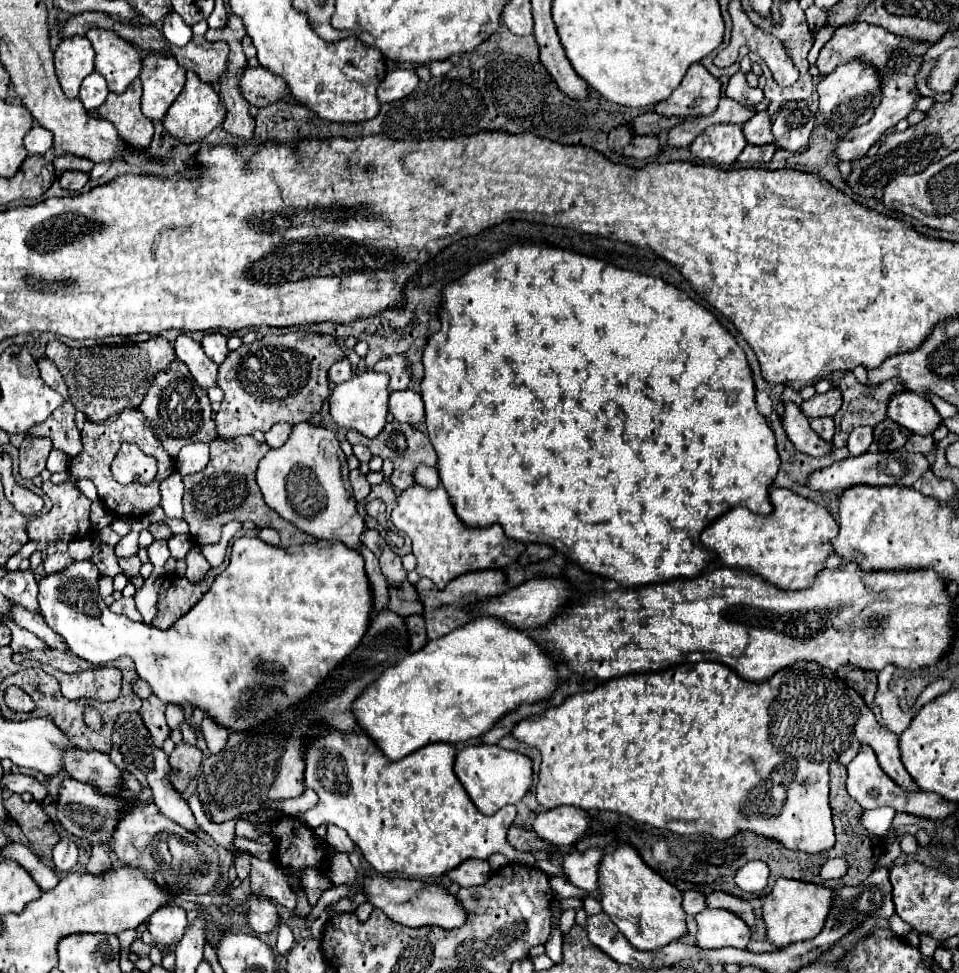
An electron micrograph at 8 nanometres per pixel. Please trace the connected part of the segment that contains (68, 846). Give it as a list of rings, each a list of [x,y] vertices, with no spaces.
[[[62,838],[52,852],[52,860],[58,872],[68,872],[78,862],[78,844],[72,838]]]

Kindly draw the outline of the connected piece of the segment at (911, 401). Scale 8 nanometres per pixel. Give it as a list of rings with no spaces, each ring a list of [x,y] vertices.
[[[908,390],[890,396],[887,415],[890,420],[914,434],[932,434],[942,420],[934,404]]]

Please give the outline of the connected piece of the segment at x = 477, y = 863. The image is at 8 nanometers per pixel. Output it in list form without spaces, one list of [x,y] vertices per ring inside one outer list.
[[[470,858],[470,860],[464,860],[458,868],[452,868],[448,870],[448,878],[464,888],[468,886],[482,886],[488,882],[492,870],[490,870],[490,864],[486,860],[476,860],[476,858]]]

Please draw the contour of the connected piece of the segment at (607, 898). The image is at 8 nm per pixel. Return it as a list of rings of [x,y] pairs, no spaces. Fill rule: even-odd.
[[[618,844],[614,852],[604,854],[604,860],[600,862],[600,890],[602,910],[634,948],[658,950],[686,934],[682,892],[654,872],[632,846]]]

